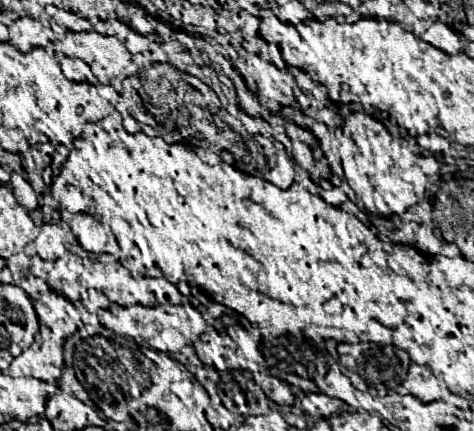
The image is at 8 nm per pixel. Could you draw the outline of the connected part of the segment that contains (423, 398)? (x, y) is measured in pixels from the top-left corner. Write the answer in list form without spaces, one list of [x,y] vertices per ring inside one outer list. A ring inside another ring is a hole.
[[[416,364],[410,366],[410,374],[408,374],[408,380],[404,382],[404,388],[408,390],[410,396],[418,398],[420,402],[434,402],[442,398],[438,380],[432,376],[432,372]]]

